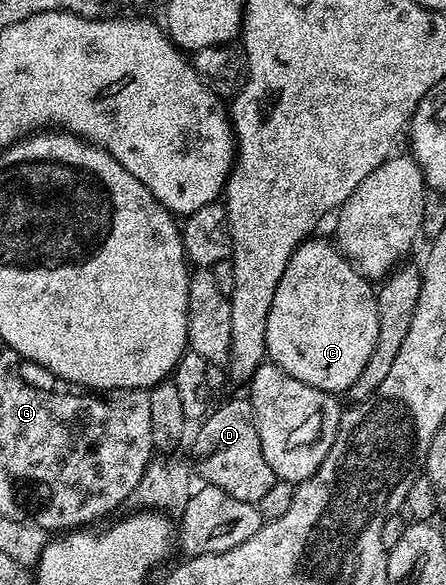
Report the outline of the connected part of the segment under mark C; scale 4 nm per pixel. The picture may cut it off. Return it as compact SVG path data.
M309 237L296 246L282 281L278 281L278 289L274 289L270 317L266 317L267 358L290 373L290 377L298 377L298 381L314 389L344 393L358 381L358 373L366 369L366 361L374 353L374 341L378 341L376 291L352 262L340 254L335 242L316 238Z

